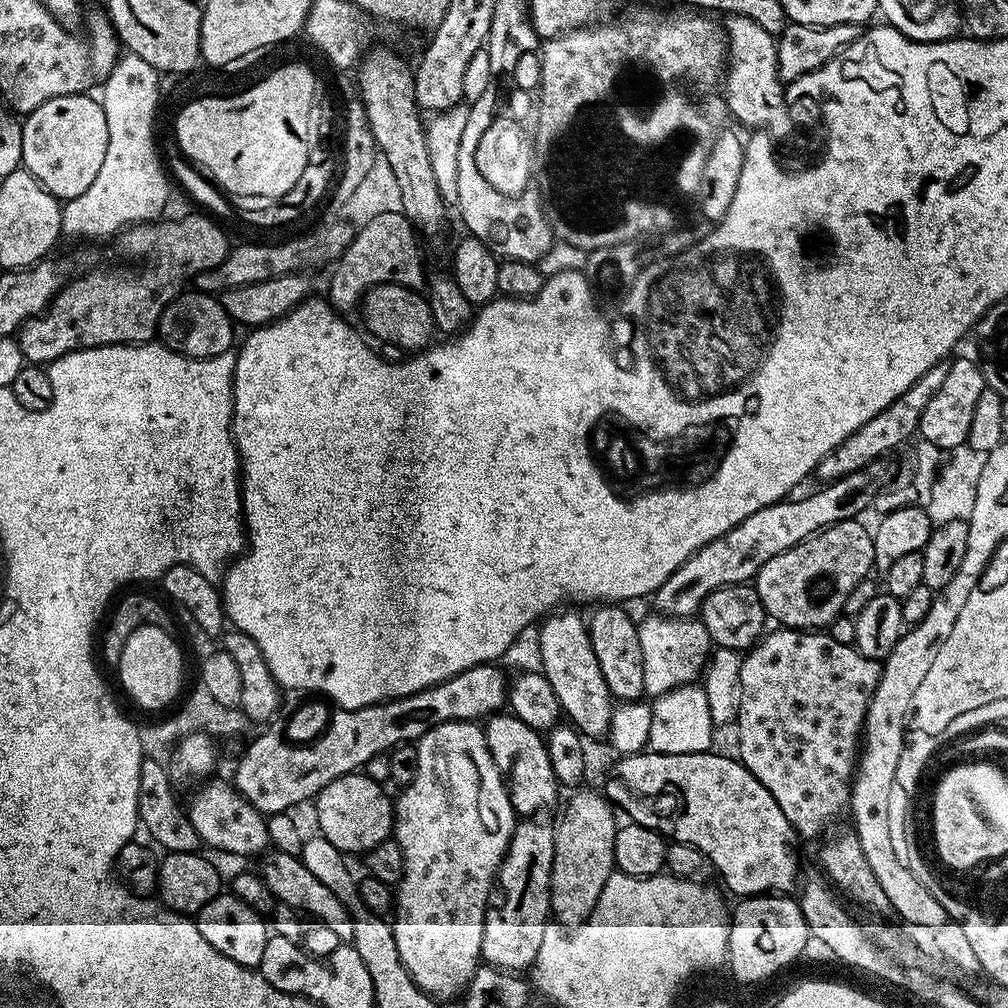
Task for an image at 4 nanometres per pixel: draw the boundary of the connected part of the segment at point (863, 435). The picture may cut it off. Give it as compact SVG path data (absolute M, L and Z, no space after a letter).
M950 363L930 366L930 370L926 370L926 374L922 374L922 378L918 378L918 382L914 382L914 386L910 386L910 390L906 390L894 402L890 402L890 406L886 406L886 410L882 410L882 414L874 414L874 418L870 418L870 422L866 422L857 432L850 434L850 438L843 440L816 467L815 479L820 479L821 485L841 480L850 474L861 472L863 468L870 466L876 460L885 459L889 455L887 452L902 447L904 443L907 445L917 435L922 422L922 413L925 412L926 406L930 406L930 398L934 398L934 394L938 394L938 389L942 387L942 381L946 379L946 374L950 374Z

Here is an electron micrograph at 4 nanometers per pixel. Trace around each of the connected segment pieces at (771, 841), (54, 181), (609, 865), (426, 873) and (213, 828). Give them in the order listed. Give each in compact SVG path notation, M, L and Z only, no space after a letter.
M645 750L633 756L620 756L617 761L612 768L612 777L602 787L603 795L619 811L621 808L631 823L659 832L669 841L697 848L705 861L720 871L725 886L736 898L788 894L797 887L796 871L800 868L800 860L796 857L796 832L786 814L782 814L782 806L774 802L774 794L770 794L739 759L719 756L716 750L698 754L662 754Z
M92 94L50 98L22 120L22 164L57 200L76 199L89 189L105 161L106 115L101 101Z
M584 790L573 791L576 793L569 798L568 805L565 806L564 813L560 816L560 821L555 821L554 824L554 862L550 874L552 907L550 912L555 923L565 926L578 925L592 915L606 882L612 877L616 868L614 838L616 837L618 820L612 817L613 805L599 791L596 791L597 793L580 791Z
M451 720L445 724L434 726L420 737L416 749L418 750L418 770L411 782L399 789L400 797L397 795L394 800L394 838L404 855L404 873L394 888L394 915L391 917L390 923L394 942L398 942L398 954L406 966L406 970L414 978L416 985L427 992L429 996L443 1001L442 999L448 1000L451 996L457 995L456 997L459 997L467 989L476 969L481 967L480 951L482 950L484 919L487 918L490 907L488 899L492 896L492 887L494 889L497 887L500 863L504 860L512 831L516 829L518 823L518 817L508 797L506 777L498 770L498 766L488 749L484 729L479 723L467 720Z
M208 778L203 781L204 784L192 796L192 801L187 801L186 811L194 830L198 830L201 841L205 845L209 844L212 848L217 848L220 852L233 852L236 856L252 856L255 852L263 853L269 847L268 839L268 821L265 813L257 810L251 802L236 789L235 783L224 780L212 780Z

